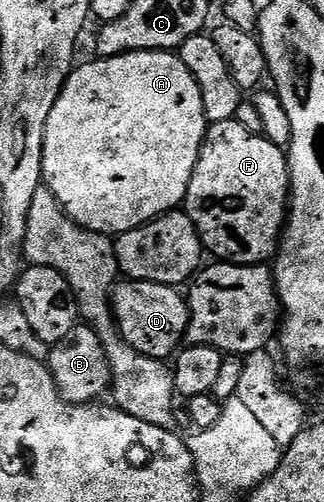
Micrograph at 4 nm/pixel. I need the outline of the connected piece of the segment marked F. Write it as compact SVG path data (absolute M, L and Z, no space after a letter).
M239 120L230 122L212 122L208 125L207 134L203 138L203 147L199 153L197 164L193 168L193 180L189 180L189 192L185 203L185 213L193 220L193 224L199 233L199 239L203 241L204 251L208 255L216 254L214 257L221 262L232 262L235 266L257 266L267 264L274 259L285 233L285 223L289 213L289 199L291 197L291 173L287 167L287 155L284 147L273 144L262 133L250 130L242 126Z

